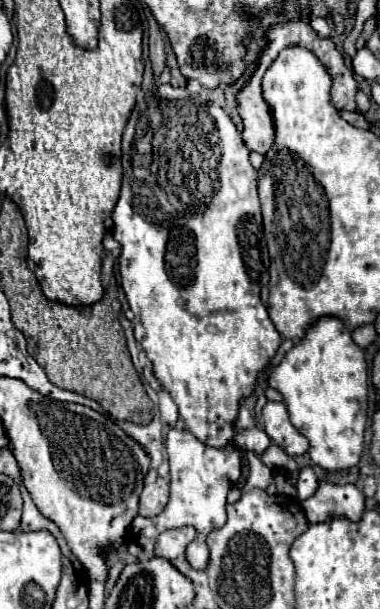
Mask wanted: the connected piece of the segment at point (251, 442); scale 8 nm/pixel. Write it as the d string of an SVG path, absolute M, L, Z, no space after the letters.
M244 429L244 431L236 431L234 443L242 449L260 453L270 445L270 437L266 437L266 433L260 429Z

